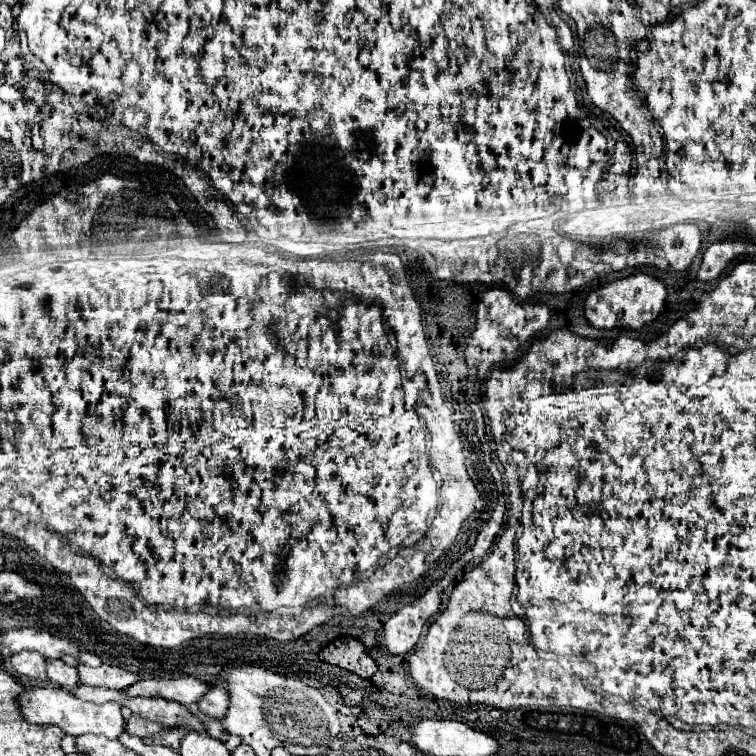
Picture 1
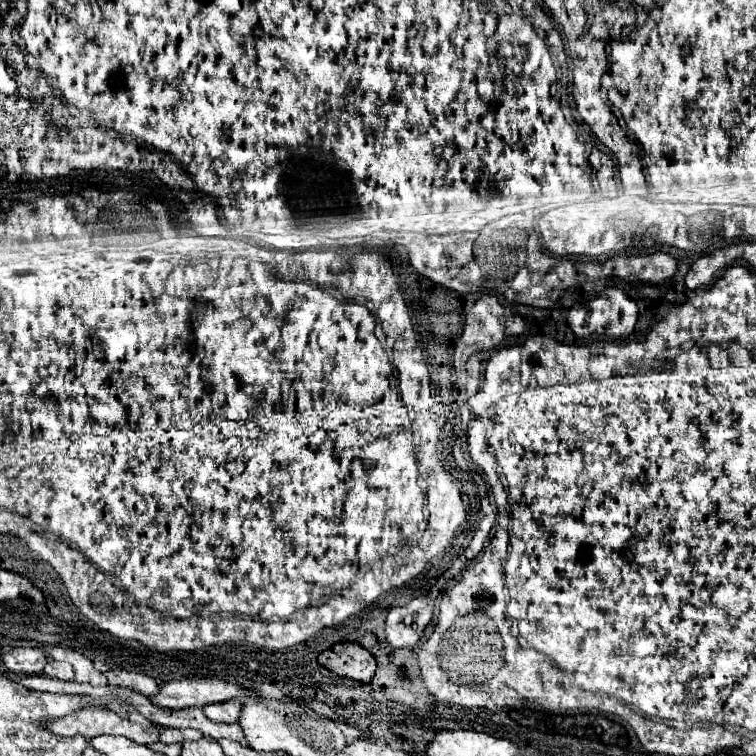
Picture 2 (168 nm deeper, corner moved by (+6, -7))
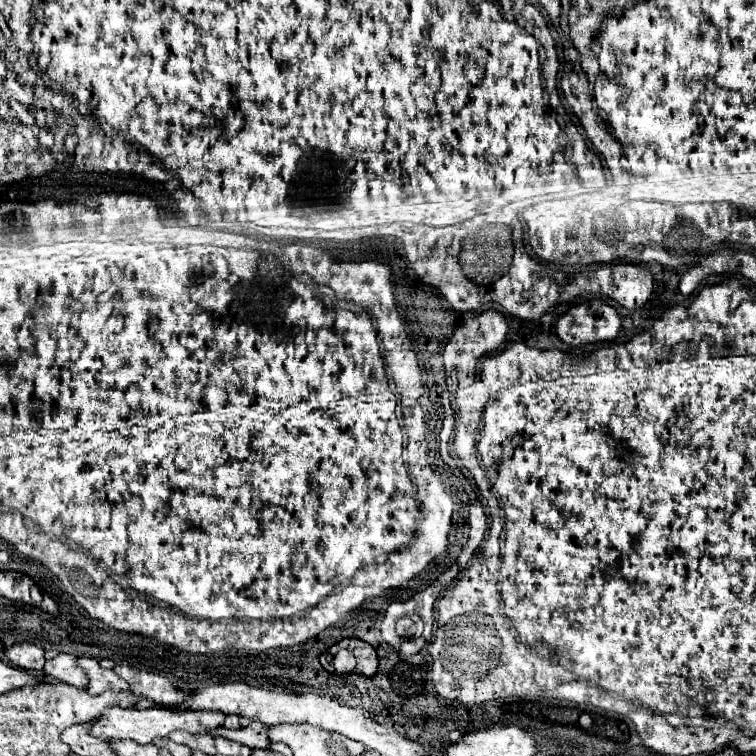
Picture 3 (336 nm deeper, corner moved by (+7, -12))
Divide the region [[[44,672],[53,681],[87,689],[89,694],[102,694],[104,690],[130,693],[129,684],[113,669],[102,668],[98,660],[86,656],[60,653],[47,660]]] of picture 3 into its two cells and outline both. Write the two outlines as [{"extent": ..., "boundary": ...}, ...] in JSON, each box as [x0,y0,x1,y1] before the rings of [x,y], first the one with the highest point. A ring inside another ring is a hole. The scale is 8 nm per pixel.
[{"extent":[44,653,86,688],"boundary":[[[60,653],[45,662],[44,672],[53,682],[86,688],[86,674],[76,664],[76,655]]]},{"extent":[76,656,130,694],"boundary":[[[86,656],[76,657],[76,664],[86,674],[86,689],[89,694],[102,694],[104,690],[130,693],[129,684],[113,669],[102,668],[98,660]]]}]

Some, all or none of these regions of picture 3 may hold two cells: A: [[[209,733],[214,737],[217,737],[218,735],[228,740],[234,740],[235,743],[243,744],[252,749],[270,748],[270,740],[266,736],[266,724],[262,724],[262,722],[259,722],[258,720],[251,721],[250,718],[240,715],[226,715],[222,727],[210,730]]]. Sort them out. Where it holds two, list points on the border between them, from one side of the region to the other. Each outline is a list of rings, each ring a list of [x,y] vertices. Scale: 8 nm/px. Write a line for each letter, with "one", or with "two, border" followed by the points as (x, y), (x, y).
A: two, border (251, 723), (239, 728), (222, 727)

